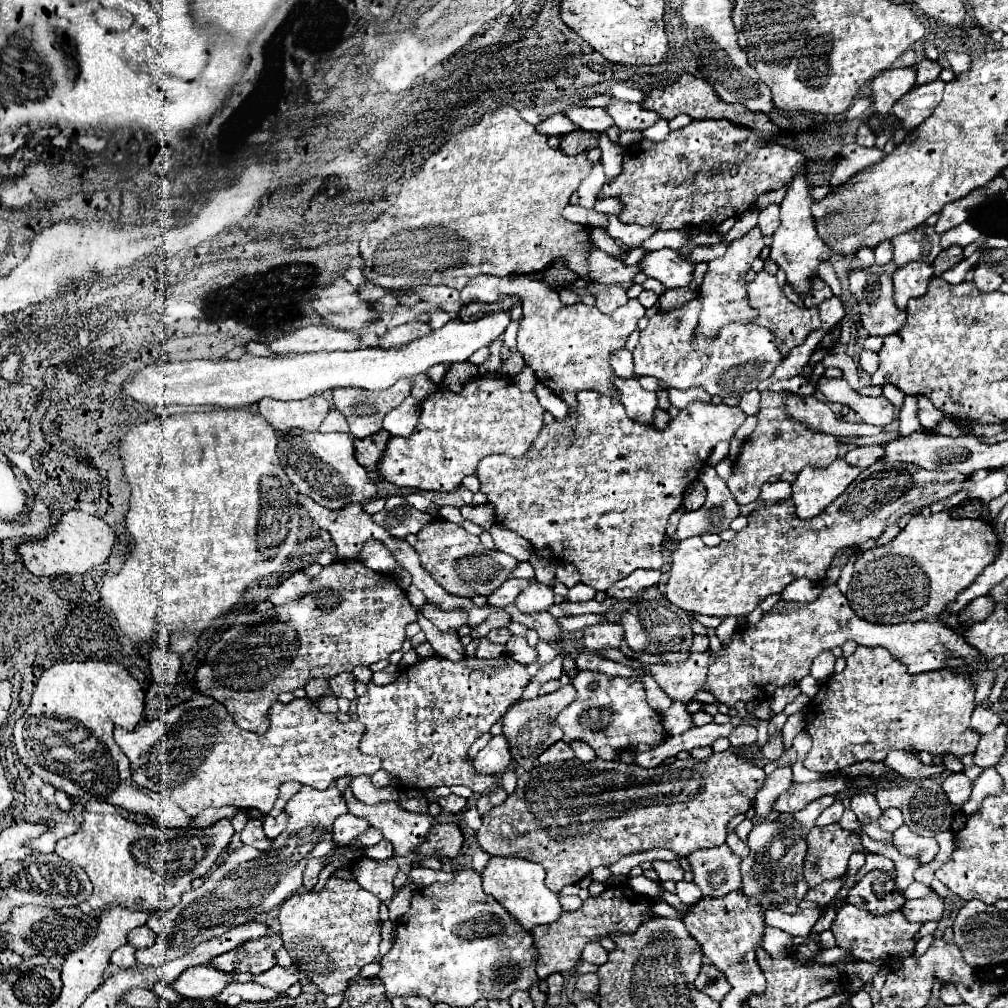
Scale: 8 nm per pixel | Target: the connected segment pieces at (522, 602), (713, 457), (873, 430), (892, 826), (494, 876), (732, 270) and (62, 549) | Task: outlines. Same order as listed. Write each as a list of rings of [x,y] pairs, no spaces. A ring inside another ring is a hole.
[[[534,583],[522,591],[516,599],[516,607],[524,613],[540,613],[548,611],[554,605],[554,591],[552,587],[546,587],[542,583]]]
[[[722,441],[722,443],[718,443],[714,449],[712,449],[712,453],[710,453],[710,459],[708,459],[708,465],[710,467],[716,467],[722,459],[726,459],[728,457],[728,441]]]
[[[796,395],[788,397],[786,411],[796,421],[804,421],[812,429],[832,433],[836,437],[864,437],[864,435],[878,435],[882,431],[880,427],[870,427],[866,423],[846,423],[842,419],[836,419],[832,409],[826,403],[814,399],[814,395],[804,399],[798,399]]]
[[[886,809],[886,811],[882,813],[882,817],[878,819],[878,823],[880,823],[880,827],[882,827],[884,831],[894,833],[904,821],[902,821],[902,813],[900,813],[898,809]]]
[[[492,857],[482,871],[482,881],[484,893],[492,895],[502,907],[506,907],[510,917],[526,931],[532,931],[536,925],[548,925],[562,915],[560,897],[544,885],[544,867],[540,863],[518,857]]]
[[[754,227],[744,237],[734,239],[722,257],[716,257],[714,261],[708,263],[708,271],[698,289],[698,301],[702,303],[702,311],[700,311],[694,333],[710,339],[730,323],[742,323],[742,325],[754,323],[754,319],[758,317],[758,311],[748,303],[746,273],[752,269],[752,263],[762,249],[764,249],[764,236],[758,227]]]
[[[66,511],[62,513],[56,527],[48,533],[48,539],[42,539],[38,543],[24,543],[18,547],[18,553],[22,555],[26,569],[38,577],[60,575],[62,571],[74,571],[74,569],[80,569],[80,573],[88,573],[94,567],[108,561],[112,547],[116,543],[118,535],[100,517],[82,511]]]

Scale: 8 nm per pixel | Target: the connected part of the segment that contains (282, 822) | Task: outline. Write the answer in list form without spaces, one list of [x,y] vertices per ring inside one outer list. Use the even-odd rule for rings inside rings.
[[[282,811],[278,817],[264,817],[264,831],[266,831],[266,835],[270,839],[274,839],[274,837],[278,837],[284,831],[286,823],[288,823],[286,811]]]

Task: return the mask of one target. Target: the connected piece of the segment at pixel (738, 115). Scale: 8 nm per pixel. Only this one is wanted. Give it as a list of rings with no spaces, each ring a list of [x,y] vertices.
[[[682,75],[672,87],[668,89],[652,89],[646,97],[646,101],[642,103],[644,107],[652,109],[652,111],[658,111],[660,117],[664,119],[674,119],[676,115],[684,113],[684,115],[690,115],[692,119],[728,119],[736,125],[742,125],[742,127],[750,127],[754,131],[758,131],[760,135],[780,135],[780,127],[770,119],[768,113],[754,113],[754,111],[748,111],[746,107],[738,105],[738,103],[726,103],[722,99],[718,99],[716,91],[712,89],[710,83],[706,83],[704,79],[698,79],[694,75]]]

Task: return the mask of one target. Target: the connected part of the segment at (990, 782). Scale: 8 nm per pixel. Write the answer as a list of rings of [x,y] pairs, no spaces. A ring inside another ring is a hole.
[[[986,767],[982,771],[982,775],[974,781],[974,789],[972,789],[972,795],[970,799],[964,803],[962,811],[966,815],[974,815],[978,811],[978,807],[982,805],[982,801],[988,797],[988,795],[998,795],[1002,793],[1004,789],[1004,781],[1000,777],[1000,773],[994,769],[994,767]]]

